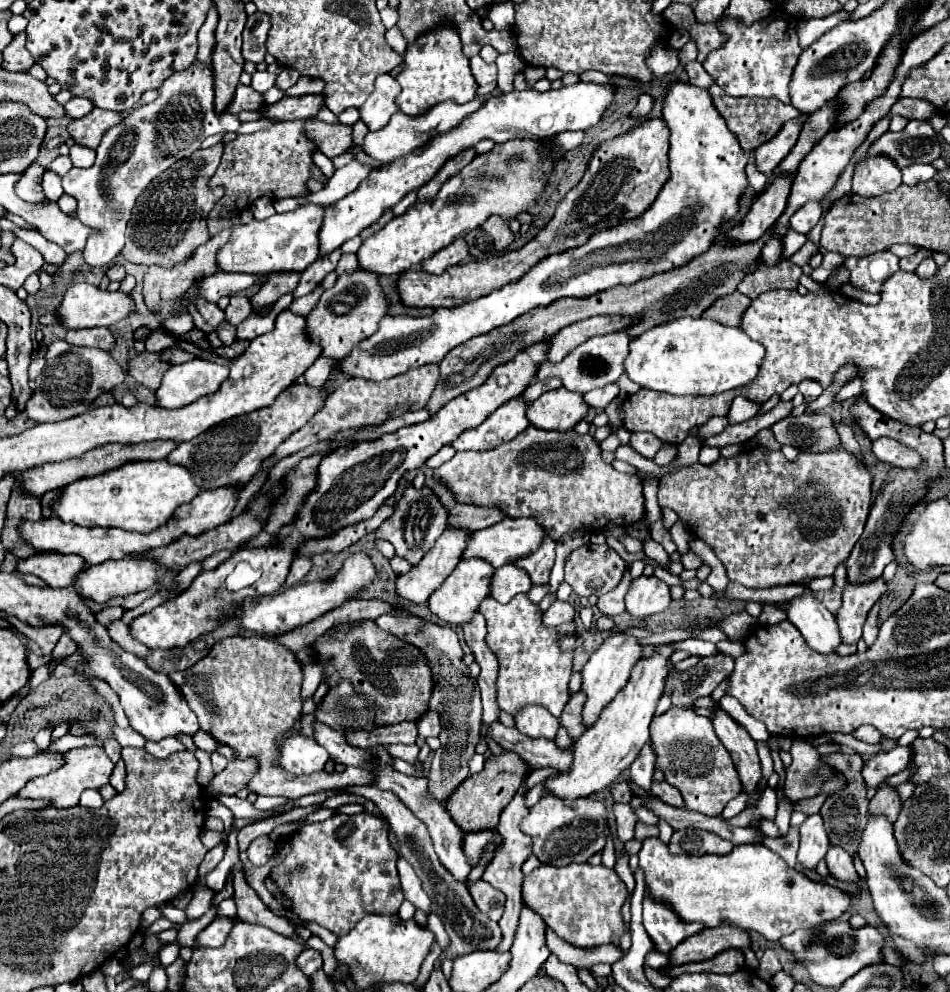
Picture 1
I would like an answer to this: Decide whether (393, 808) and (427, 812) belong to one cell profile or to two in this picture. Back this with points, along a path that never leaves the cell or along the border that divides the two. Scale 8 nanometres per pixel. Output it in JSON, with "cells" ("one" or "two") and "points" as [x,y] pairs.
{"cells":"two","points":[[373,785],[379,786],[384,790],[393,791],[425,823],[428,834],[432,839],[433,849],[442,865]]}

